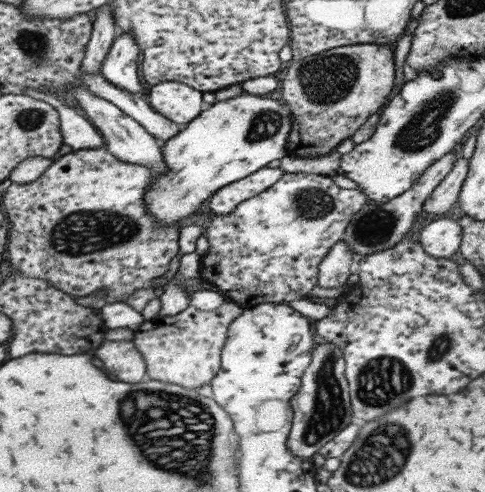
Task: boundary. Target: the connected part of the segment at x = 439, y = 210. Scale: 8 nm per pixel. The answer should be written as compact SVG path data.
M464 157L456 159L452 170L442 179L442 182L431 192L425 200L423 210L431 217L436 214L450 215L456 206L459 194L468 176L469 163Z

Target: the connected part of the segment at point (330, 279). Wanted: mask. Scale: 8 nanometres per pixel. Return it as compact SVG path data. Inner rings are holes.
M343 240L336 242L335 246L326 254L323 262L319 265L318 286L322 288L338 288L345 286L350 267L354 260L354 254Z

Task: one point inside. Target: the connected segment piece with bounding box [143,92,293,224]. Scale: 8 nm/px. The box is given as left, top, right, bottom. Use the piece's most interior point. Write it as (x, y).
(233, 138)

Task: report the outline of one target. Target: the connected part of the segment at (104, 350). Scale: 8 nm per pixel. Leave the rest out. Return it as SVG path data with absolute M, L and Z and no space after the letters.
M132 340L104 341L93 355L104 363L106 373L120 382L136 384L146 379L146 361Z

